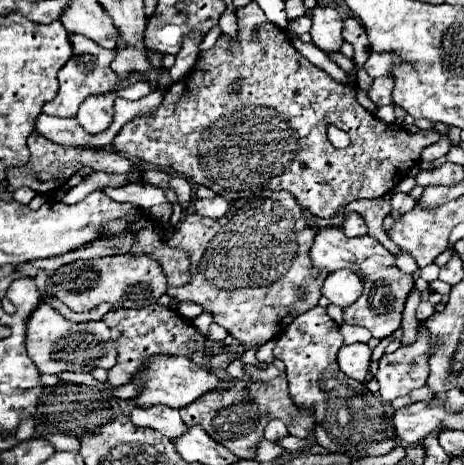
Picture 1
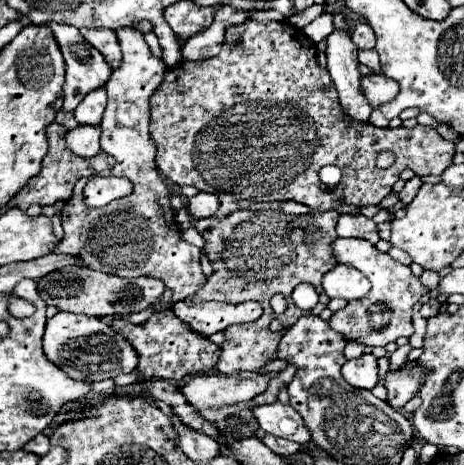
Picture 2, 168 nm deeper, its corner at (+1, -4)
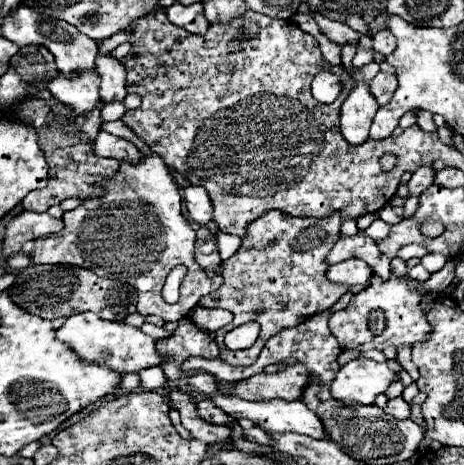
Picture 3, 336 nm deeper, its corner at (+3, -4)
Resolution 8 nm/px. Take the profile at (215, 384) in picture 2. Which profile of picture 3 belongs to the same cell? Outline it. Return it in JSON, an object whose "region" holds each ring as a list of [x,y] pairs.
{"region":[[[303,364],[289,366],[285,372],[275,374],[255,374],[247,380],[235,382],[227,394],[239,396],[243,400],[299,400],[301,390],[309,382],[309,370]]]}

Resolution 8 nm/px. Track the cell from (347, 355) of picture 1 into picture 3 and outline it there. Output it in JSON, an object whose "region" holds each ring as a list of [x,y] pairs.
{"region":[[[361,356],[341,366],[331,384],[331,394],[335,400],[343,400],[347,404],[373,404],[375,396],[385,392],[395,376],[397,374],[387,368],[385,362],[375,362]]]}

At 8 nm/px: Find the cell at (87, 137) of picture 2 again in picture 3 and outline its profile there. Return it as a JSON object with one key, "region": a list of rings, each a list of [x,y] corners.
{"region":[[[99,132],[93,144],[93,152],[95,156],[107,156],[107,158],[115,158],[115,160],[137,160],[141,156],[141,152],[135,148],[135,144],[131,144],[125,138],[113,136],[109,132]]]}

